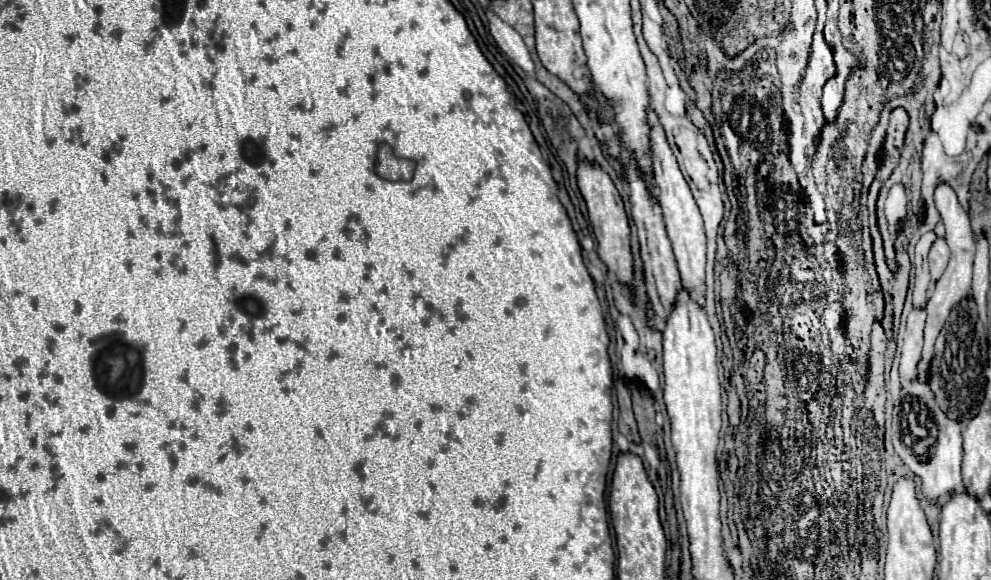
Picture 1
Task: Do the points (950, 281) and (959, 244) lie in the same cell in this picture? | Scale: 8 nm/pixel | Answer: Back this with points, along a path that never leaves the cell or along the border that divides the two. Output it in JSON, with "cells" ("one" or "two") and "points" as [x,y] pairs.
{"cells":"one","points":[[959,263]]}

